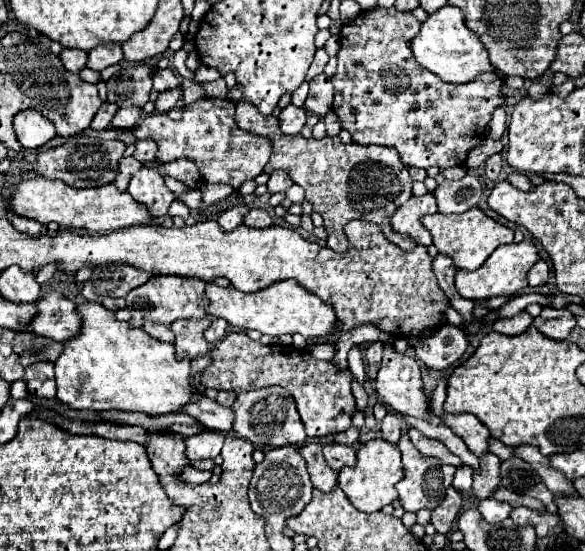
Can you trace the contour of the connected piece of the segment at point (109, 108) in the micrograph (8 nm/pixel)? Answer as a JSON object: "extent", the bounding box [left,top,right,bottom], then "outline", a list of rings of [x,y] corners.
{"extent":[91,101,119,131],"outline":[[[107,101],[107,103],[103,103],[103,105],[99,107],[99,111],[97,111],[95,119],[91,121],[91,129],[95,129],[95,131],[103,131],[103,129],[107,129],[117,109],[119,109],[119,107],[117,107],[115,103],[109,103],[109,101]]]}

